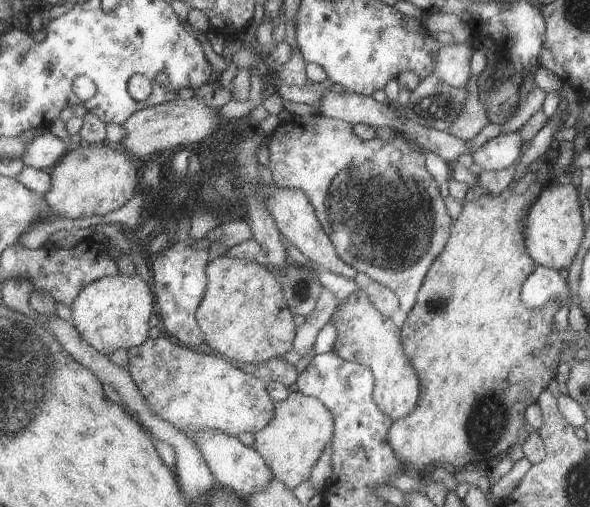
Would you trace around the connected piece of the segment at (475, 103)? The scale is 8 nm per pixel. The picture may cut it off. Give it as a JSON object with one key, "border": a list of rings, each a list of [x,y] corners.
{"border":[[[469,75],[465,88],[467,89],[467,93],[462,111],[446,130],[450,135],[462,141],[472,139],[490,122],[485,106],[483,106],[481,101],[480,92],[477,88],[477,77],[475,75]]]}

